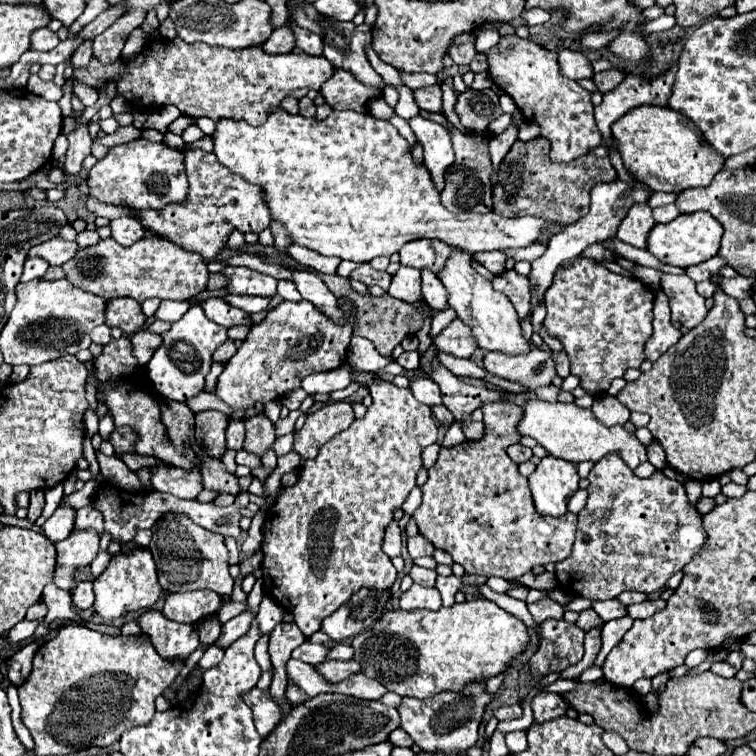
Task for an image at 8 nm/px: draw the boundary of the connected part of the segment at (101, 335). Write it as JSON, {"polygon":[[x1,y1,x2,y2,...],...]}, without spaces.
{"polygon":[[101,324,101,326,97,326,97,328,93,328,91,330,91,340,95,342,95,344,107,344,109,340,111,340,111,328,107,326,107,324]]}

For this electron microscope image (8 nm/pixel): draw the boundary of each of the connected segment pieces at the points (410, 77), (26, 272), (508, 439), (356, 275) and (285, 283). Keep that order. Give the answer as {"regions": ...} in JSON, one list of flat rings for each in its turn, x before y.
{"regions":[[[399,72,401,80,411,88,423,88,423,86,431,86,431,84,437,84,437,76,435,74,407,74,407,72]],[[35,256,35,258,27,258,25,260,25,268,23,268,23,276,21,276,21,282,29,282,33,278,41,278,49,268,49,262,41,256]],[[507,400,487,402,481,406,481,412,485,416,485,436,477,442,463,442,451,448,441,448,437,464,429,470,429,480,421,486,423,504,413,512,413,520,419,526,419,534,435,544,435,548,451,554,453,560,461,564,467,574,515,580,531,572,537,564,557,564,571,554,577,516,567,512,565,516,549,518,537,516,537,512,533,512,533,498,529,496,527,478,519,474,517,464,505,452,507,446,519,442,521,438,521,434,517,432,521,406]],[[361,264,357,270,353,270,350,277,367,286,381,286,383,290,387,290,391,284,391,276,387,272,379,272,375,268,371,268,369,264]],[[279,280,279,288,277,288,277,294,279,294,281,298,285,298,285,300,293,300,293,302,301,300,301,294,297,292,297,288,295,288,293,280]]]}

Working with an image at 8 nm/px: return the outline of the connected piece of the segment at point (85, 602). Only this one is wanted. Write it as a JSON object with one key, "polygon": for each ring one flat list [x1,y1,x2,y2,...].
{"polygon":[[83,580,77,584,77,588,73,590,73,604,81,610,85,608,91,608,93,606,93,600,95,600,95,592,93,592,93,582,89,580]]}

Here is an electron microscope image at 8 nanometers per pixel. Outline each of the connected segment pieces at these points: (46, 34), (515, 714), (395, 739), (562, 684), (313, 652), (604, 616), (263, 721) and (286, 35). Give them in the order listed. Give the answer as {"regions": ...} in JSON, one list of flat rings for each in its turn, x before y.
{"regions":[[[39,28,31,34,31,50,51,50,59,44,59,36,49,28]],[[511,704,511,706,501,706,495,710,495,718,497,720,513,720,513,718,519,718,523,714,521,710,521,704]],[[395,728,391,734,389,734,389,742,393,746,403,746,403,748,409,748,413,744,413,740,409,740,409,734,401,728]],[[557,680,557,682,553,682,551,686,545,686,545,690,549,690,549,692,559,692,559,694,563,694,563,692,575,690,575,688,577,688,577,684,579,684,579,680]],[[303,642,301,646,297,646,295,650,293,650,293,658,297,658,297,660,301,660,301,662,307,662,307,664,319,664,319,662,323,662,325,660,325,654,329,652,329,646,325,646,325,644,313,644,313,642]],[[595,600,593,610,599,614,599,618,603,622,609,622,609,620,615,620,615,618,621,618,627,614,627,608,619,600,603,600,603,602]],[[253,688,253,692,247,692,245,702,253,710,253,720,255,720,257,732,265,738,275,728,275,724,281,720,281,710,271,700,269,692,259,690,259,688]],[[289,26,275,30,269,36,269,40,265,40,265,44,263,44,263,50,267,54,287,54,293,48,295,48,295,40,293,40,293,34,289,32]]]}

